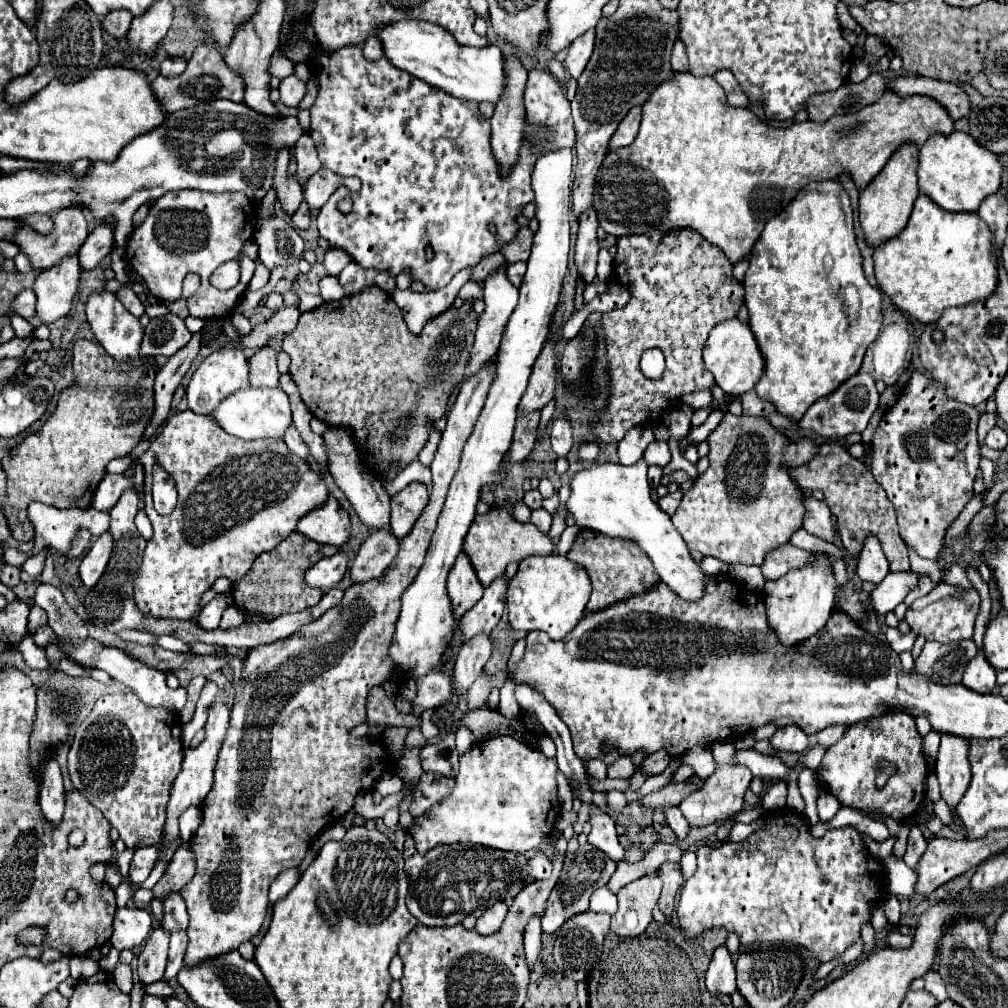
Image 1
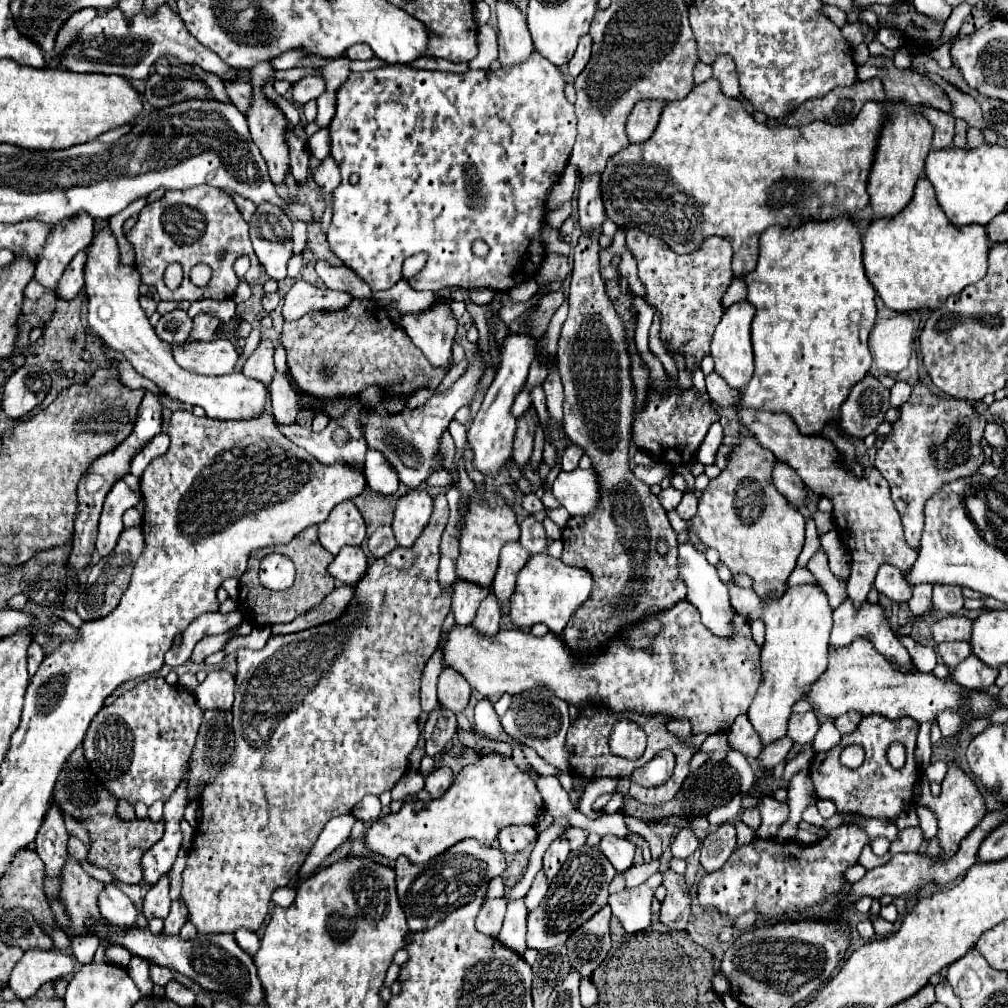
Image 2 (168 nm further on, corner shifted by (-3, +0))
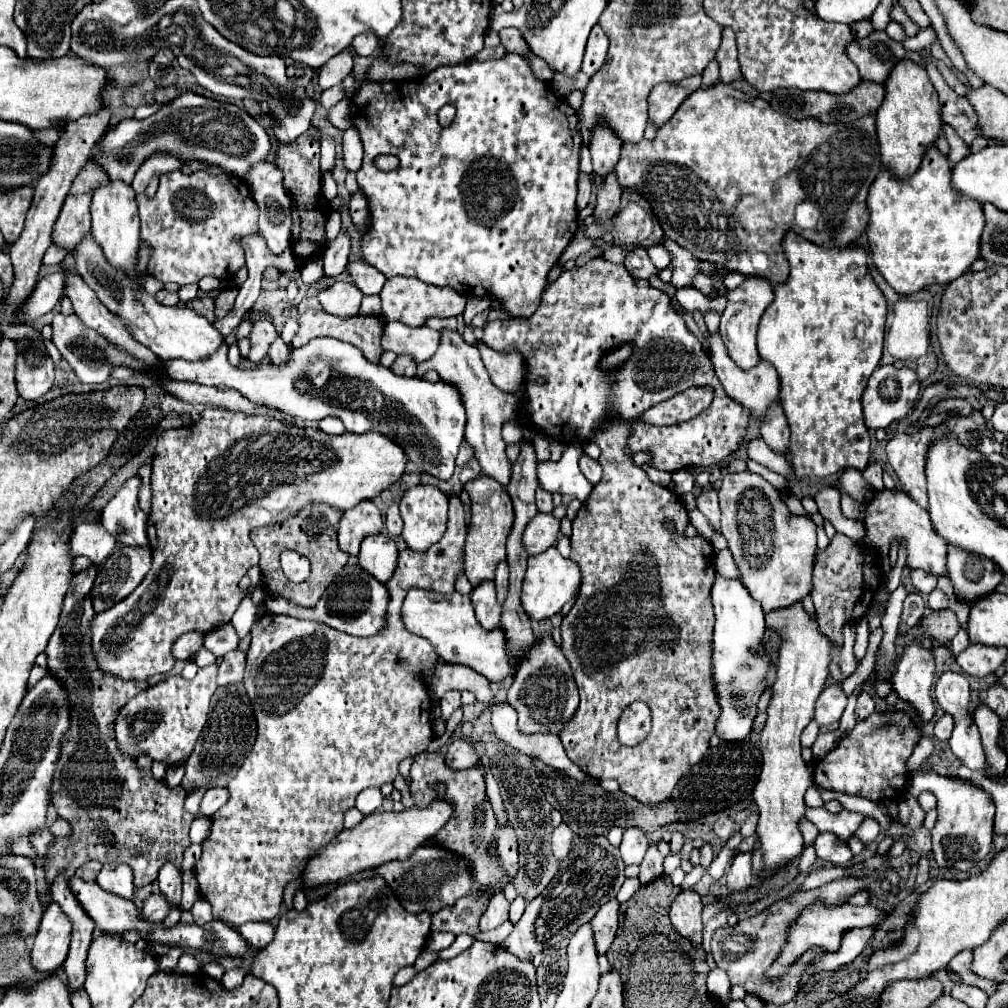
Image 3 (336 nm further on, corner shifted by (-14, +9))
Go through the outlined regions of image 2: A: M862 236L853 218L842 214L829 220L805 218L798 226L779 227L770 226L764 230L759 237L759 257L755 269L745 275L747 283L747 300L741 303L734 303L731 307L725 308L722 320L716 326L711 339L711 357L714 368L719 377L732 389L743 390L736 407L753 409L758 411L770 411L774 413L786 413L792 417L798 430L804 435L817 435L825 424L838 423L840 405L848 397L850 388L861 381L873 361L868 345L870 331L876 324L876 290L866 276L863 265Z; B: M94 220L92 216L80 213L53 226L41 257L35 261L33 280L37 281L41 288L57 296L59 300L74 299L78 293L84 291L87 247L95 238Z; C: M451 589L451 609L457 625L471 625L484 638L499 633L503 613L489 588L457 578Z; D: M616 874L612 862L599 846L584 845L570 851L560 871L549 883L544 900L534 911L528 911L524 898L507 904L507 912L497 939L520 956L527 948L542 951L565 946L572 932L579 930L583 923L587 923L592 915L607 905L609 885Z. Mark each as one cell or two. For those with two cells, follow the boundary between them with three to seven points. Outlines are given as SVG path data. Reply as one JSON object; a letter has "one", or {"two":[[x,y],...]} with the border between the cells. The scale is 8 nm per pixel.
{"A":{"two":[[746,300],[754,308],[750,324],[754,369],[744,390]]},"B":{"two":[[86,249],[80,250],[65,267],[57,282],[57,295]]},"C":{"two":[[490,591],[477,607],[471,624]]},"D":{"two":[[529,912],[526,917],[525,933],[527,947]]}}

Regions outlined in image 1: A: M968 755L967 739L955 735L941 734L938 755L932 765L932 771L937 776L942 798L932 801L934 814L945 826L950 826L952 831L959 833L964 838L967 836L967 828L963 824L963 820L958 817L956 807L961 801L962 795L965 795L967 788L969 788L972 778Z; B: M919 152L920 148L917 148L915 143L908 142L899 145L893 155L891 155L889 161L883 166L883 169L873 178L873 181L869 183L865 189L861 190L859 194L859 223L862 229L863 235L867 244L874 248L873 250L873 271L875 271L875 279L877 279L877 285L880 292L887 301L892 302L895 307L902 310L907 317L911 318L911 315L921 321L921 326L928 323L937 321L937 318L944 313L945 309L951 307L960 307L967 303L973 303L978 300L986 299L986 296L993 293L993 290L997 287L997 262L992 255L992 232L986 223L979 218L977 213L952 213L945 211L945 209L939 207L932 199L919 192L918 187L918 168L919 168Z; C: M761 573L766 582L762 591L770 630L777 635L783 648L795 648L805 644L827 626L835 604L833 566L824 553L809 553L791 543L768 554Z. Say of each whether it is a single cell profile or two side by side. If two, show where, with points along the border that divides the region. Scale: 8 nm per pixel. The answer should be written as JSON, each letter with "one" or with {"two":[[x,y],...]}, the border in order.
{"A":{"two":[[942,798],[948,806],[952,817],[950,825]]},"B":{"two":[[920,193],[914,200],[904,227],[893,236],[873,247]]},"C":{"two":[[814,553],[815,561],[810,565],[800,569],[792,569],[779,578],[766,581]]}}

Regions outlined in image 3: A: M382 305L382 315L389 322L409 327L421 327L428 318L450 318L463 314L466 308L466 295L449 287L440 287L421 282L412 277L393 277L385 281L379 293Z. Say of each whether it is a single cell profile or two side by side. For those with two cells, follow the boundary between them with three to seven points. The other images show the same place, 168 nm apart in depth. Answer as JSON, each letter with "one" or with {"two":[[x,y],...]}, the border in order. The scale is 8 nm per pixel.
{"A":"one"}

